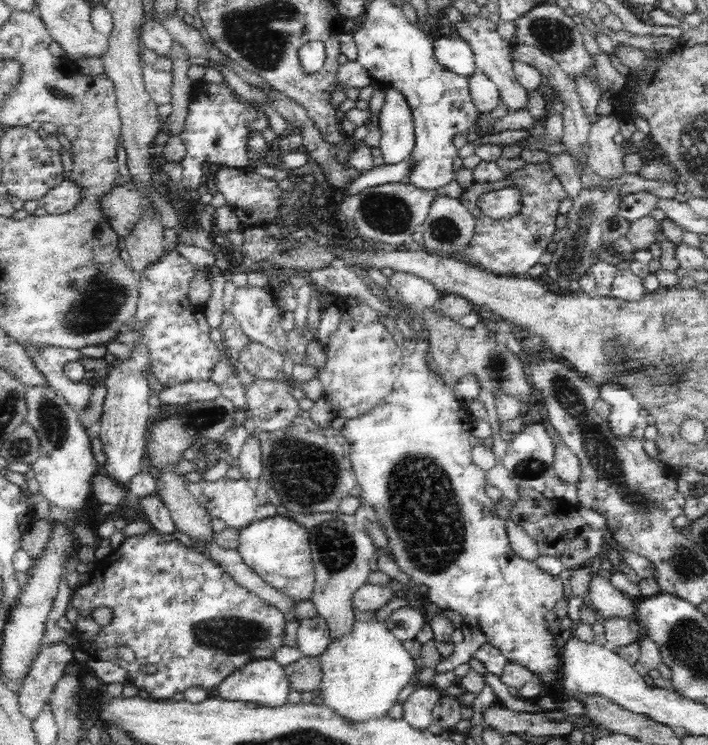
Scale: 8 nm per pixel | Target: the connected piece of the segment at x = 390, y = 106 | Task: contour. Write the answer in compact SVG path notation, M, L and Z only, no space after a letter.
M385 88L385 102L380 110L379 149L386 164L410 159L415 146L415 126L406 99L394 89Z

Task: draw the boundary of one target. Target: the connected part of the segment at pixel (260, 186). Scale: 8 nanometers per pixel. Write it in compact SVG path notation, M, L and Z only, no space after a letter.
M251 167L242 169L222 168L216 174L218 180L218 190L226 199L226 204L231 207L234 214L238 218L240 226L266 226L269 223L274 223L279 212L281 203L282 188L278 186L279 182L272 180L272 178L264 178L260 176L256 170Z

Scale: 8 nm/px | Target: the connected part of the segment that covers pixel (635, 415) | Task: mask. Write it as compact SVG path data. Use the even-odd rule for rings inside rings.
M615 385L599 386L599 397L611 405L611 414L607 421L612 435L618 441L630 441L639 418L640 404L628 393L628 390Z

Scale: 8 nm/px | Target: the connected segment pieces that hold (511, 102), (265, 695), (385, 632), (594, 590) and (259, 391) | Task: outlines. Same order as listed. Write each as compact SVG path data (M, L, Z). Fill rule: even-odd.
M480 13L472 16L464 16L460 22L456 24L460 37L470 44L474 51L474 61L476 68L482 71L490 80L496 83L501 98L501 103L508 108L510 112L520 112L520 110L528 110L528 92L516 80L512 61L512 45L511 42L505 43L497 33L496 24L483 18Z
M260 658L250 660L245 665L240 665L231 671L220 684L216 685L216 696L231 701L255 702L260 706L282 706L286 704L286 698L291 691L290 681L285 668L273 660L273 658Z
M373 612L357 615L351 629L331 639L318 658L323 670L319 686L323 702L353 721L388 715L389 709L398 703L402 688L420 669L419 661L406 650L386 621L374 618Z
M595 568L595 573L592 574L592 582L590 582L586 596L590 605L598 610L600 620L610 615L633 615L636 618L636 603L630 600L629 595L622 593L612 585L598 568Z
M256 378L246 388L246 407L252 413L252 419L259 434L263 431L282 430L286 428L298 414L303 414L299 402L292 396L293 388L286 388L276 381Z

